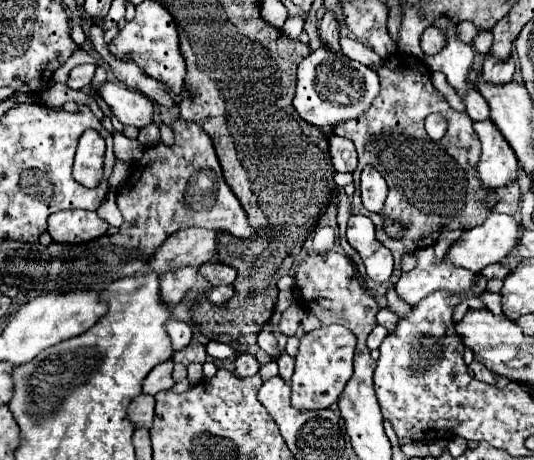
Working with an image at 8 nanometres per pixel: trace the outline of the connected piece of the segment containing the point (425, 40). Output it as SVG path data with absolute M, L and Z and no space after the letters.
M430 26L430 28L424 30L424 34L420 38L420 46L422 46L422 50L424 50L426 56L432 56L434 54L434 48L436 48L434 46L434 34L442 34L442 32L438 32L438 28Z

